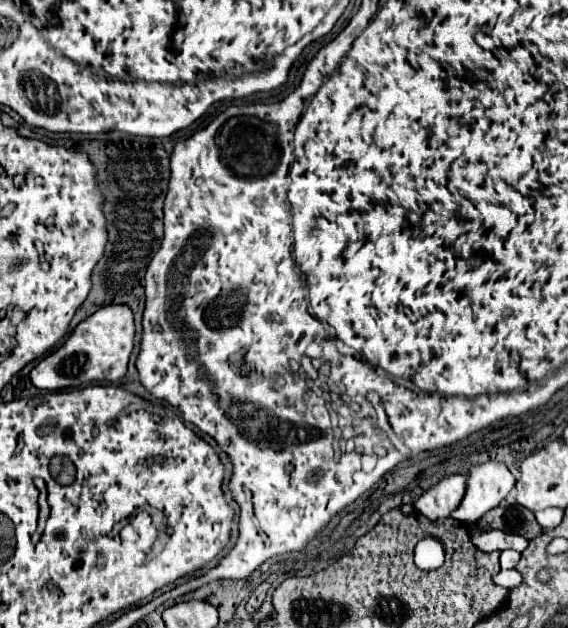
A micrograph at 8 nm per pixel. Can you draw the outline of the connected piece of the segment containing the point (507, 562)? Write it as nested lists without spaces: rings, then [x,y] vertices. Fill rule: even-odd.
[[[504,550],[502,556],[500,556],[500,566],[502,566],[502,570],[510,570],[510,568],[514,568],[514,566],[518,564],[520,558],[522,558],[520,552],[516,552],[516,550]]]

